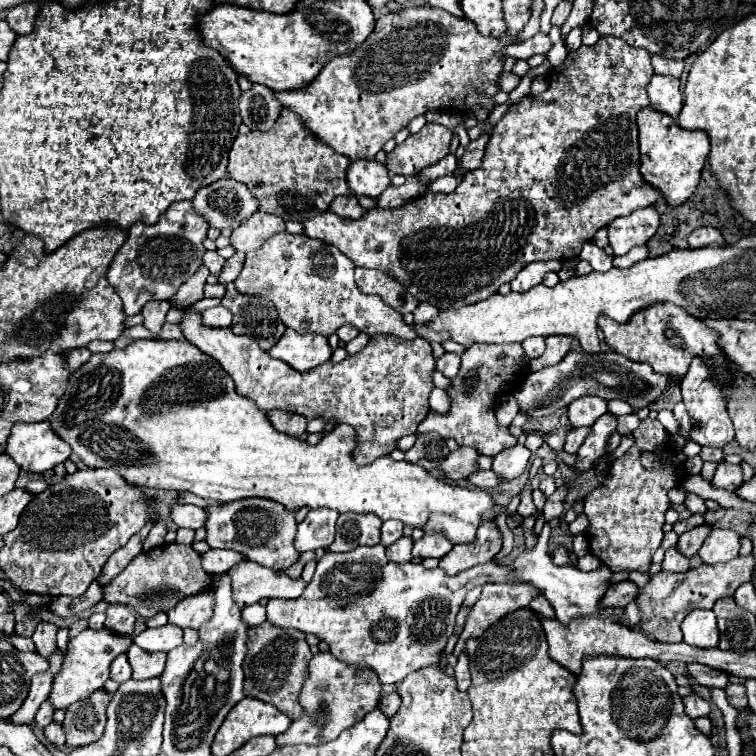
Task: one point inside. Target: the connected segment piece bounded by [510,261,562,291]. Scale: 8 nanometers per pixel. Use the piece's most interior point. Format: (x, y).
(531, 275)

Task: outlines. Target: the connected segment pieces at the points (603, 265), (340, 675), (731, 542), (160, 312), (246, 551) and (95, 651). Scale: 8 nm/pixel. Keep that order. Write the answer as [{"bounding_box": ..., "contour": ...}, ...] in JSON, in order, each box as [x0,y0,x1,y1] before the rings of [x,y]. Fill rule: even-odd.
[{"bounding_box":[580,243,614,271],"contour":[[[586,243],[586,245],[582,247],[580,259],[588,261],[594,271],[608,271],[608,269],[612,267],[612,261],[614,261],[612,255],[608,255],[604,249],[596,247],[594,243]]]},{"bounding_box":[276,651,382,747],"contour":[[[318,651],[310,661],[308,671],[310,675],[304,681],[304,687],[300,691],[300,705],[306,707],[304,709],[306,715],[302,715],[298,721],[293,721],[288,731],[276,737],[278,747],[301,743],[318,745],[332,741],[348,727],[362,721],[364,715],[376,709],[380,703],[382,683],[378,675],[368,667],[348,667],[340,663],[336,657],[332,657],[332,653]],[[320,701],[324,701],[326,707],[332,707],[332,709],[312,709],[312,707],[320,707]]]},{"bounding_box":[698,529,740,565],"contour":[[[712,529],[706,541],[702,543],[698,555],[706,565],[726,563],[738,555],[740,535],[732,529]]]},{"bounding_box":[142,301,172,335],"contour":[[[148,301],[142,307],[142,315],[144,315],[144,327],[148,327],[154,335],[160,333],[162,325],[164,325],[164,317],[168,313],[168,309],[172,307],[170,301]]]},{"bounding_box":[206,497,300,571],"contour":[[[250,497],[240,501],[230,501],[222,505],[206,507],[206,543],[216,549],[234,549],[246,559],[260,563],[264,567],[284,571],[292,567],[300,553],[296,553],[296,511],[286,509],[278,501]]]},{"bounding_box":[50,627,132,709],"contour":[[[106,627],[102,629],[84,629],[78,633],[74,639],[68,641],[68,653],[62,665],[62,671],[54,677],[54,685],[50,691],[50,703],[56,709],[66,709],[78,699],[86,699],[90,693],[102,689],[104,681],[110,675],[110,663],[120,655],[126,653],[128,647],[132,645],[132,637],[128,635],[118,635]]]}]

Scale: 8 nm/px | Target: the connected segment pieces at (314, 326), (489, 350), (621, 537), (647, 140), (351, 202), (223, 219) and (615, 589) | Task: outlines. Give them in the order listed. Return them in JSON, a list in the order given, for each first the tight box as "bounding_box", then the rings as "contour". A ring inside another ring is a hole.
[{"bounding_box":[234,231,418,341],"contour":[[[282,231],[268,237],[260,249],[246,255],[244,269],[234,285],[240,293],[260,295],[272,301],[282,323],[296,333],[318,333],[330,337],[342,325],[354,325],[368,337],[394,335],[404,341],[418,339],[416,329],[406,325],[400,313],[380,297],[364,295],[358,289],[354,283],[354,267],[356,265],[334,245]]]},{"bounding_box":[418,345,524,457],"contour":[[[472,345],[462,353],[460,373],[452,379],[452,387],[446,389],[450,397],[448,413],[430,411],[420,423],[418,433],[436,431],[444,439],[454,439],[458,445],[474,447],[482,455],[494,457],[496,453],[517,444],[517,438],[510,435],[506,427],[500,427],[496,421],[498,397],[506,391],[512,393],[518,385],[518,357],[524,357],[520,345]]]},{"bounding_box":[584,419,680,573],"contour":[[[642,419],[640,427],[632,433],[636,437],[636,443],[616,459],[610,467],[610,475],[606,481],[596,487],[592,493],[584,499],[584,513],[590,521],[590,527],[586,531],[586,539],[590,545],[590,553],[598,557],[604,565],[608,565],[612,571],[624,571],[624,569],[636,569],[640,573],[648,573],[648,567],[652,563],[652,553],[660,547],[662,541],[662,525],[664,525],[664,511],[670,507],[670,499],[666,493],[680,485],[678,477],[658,477],[658,475],[672,475],[672,473],[660,473],[660,471],[648,471],[640,465],[640,453],[642,451],[654,451],[658,445],[668,447],[670,435],[662,427],[662,423],[656,419]]]},{"bounding_box":[638,107,710,205],"contour":[[[644,107],[638,111],[638,131],[640,131],[640,161],[642,177],[656,185],[670,205],[682,205],[694,191],[700,181],[700,171],[710,153],[710,137],[706,131],[688,131],[682,129],[674,117]]]},{"bounding_box":[330,195,364,219],"contour":[[[344,195],[344,197],[336,197],[330,205],[330,209],[334,213],[338,213],[340,217],[348,217],[348,219],[360,219],[360,215],[364,215],[362,205],[358,203],[356,195]]]},{"bounding_box":[192,179,258,229],"contour":[[[218,179],[216,183],[196,191],[192,205],[194,211],[216,229],[236,229],[258,209],[248,187],[232,179]]]},{"bounding_box":[604,581,640,605],"contour":[[[622,581],[622,583],[614,583],[608,589],[608,595],[604,595],[604,605],[628,605],[632,603],[636,597],[640,595],[640,589],[636,583],[632,581]]]}]

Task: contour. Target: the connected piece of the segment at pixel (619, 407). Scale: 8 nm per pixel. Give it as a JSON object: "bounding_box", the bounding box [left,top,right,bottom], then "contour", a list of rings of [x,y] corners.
{"bounding_box":[607,399,634,417],"contour":[[[621,399],[610,400],[607,403],[607,410],[617,417],[634,413],[634,409],[627,401]]]}

